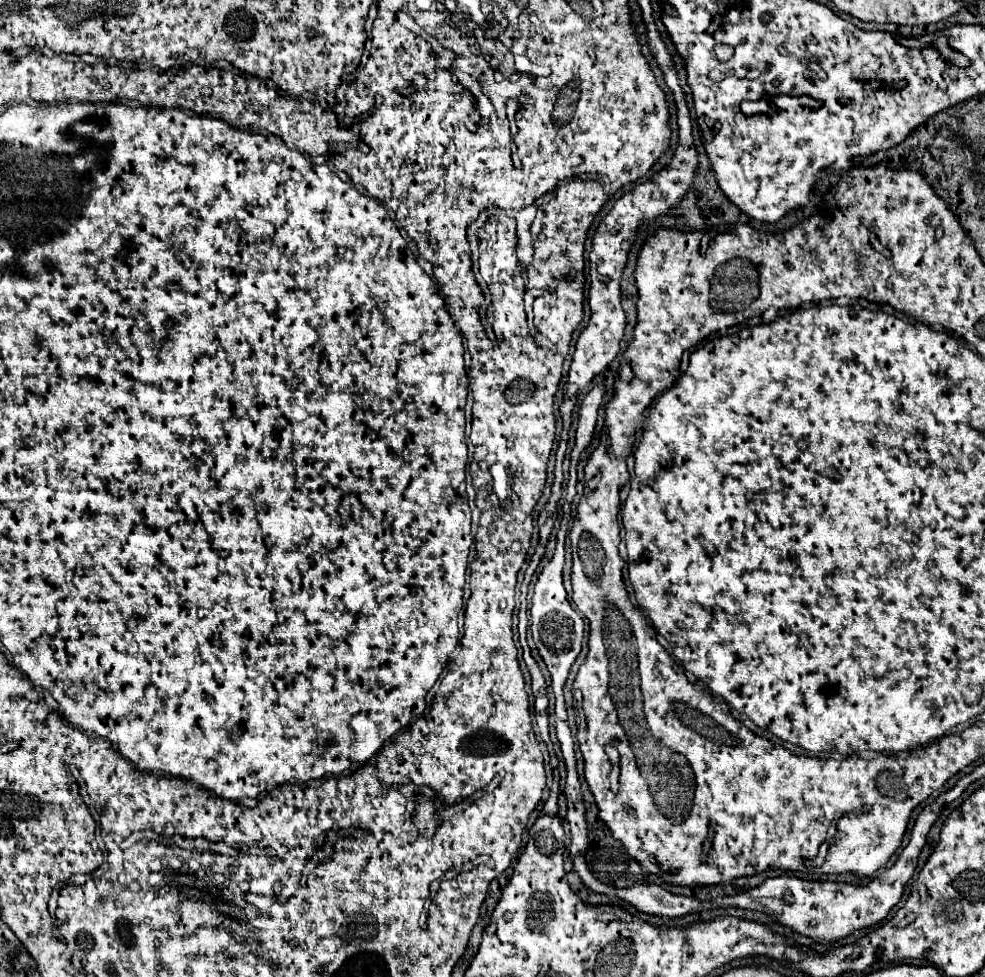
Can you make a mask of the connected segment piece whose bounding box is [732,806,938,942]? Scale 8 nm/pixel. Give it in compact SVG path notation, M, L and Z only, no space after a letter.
M930 806L924 808L914 824L908 846L902 850L896 864L892 868L888 868L884 874L880 874L876 880L872 880L870 884L852 886L852 884L844 884L844 882L812 882L812 880L798 880L794 876L780 876L780 878L768 878L762 886L742 894L748 900L742 900L736 896L736 898L732 898L732 902L736 900L738 908L760 910L768 916L774 916L778 920L778 924L782 924L802 936L812 938L812 942L842 940L856 930L880 924L886 918L886 914L900 902L904 886L914 874L918 854L924 848L928 830L936 822L936 818L938 818L938 812L934 812Z

